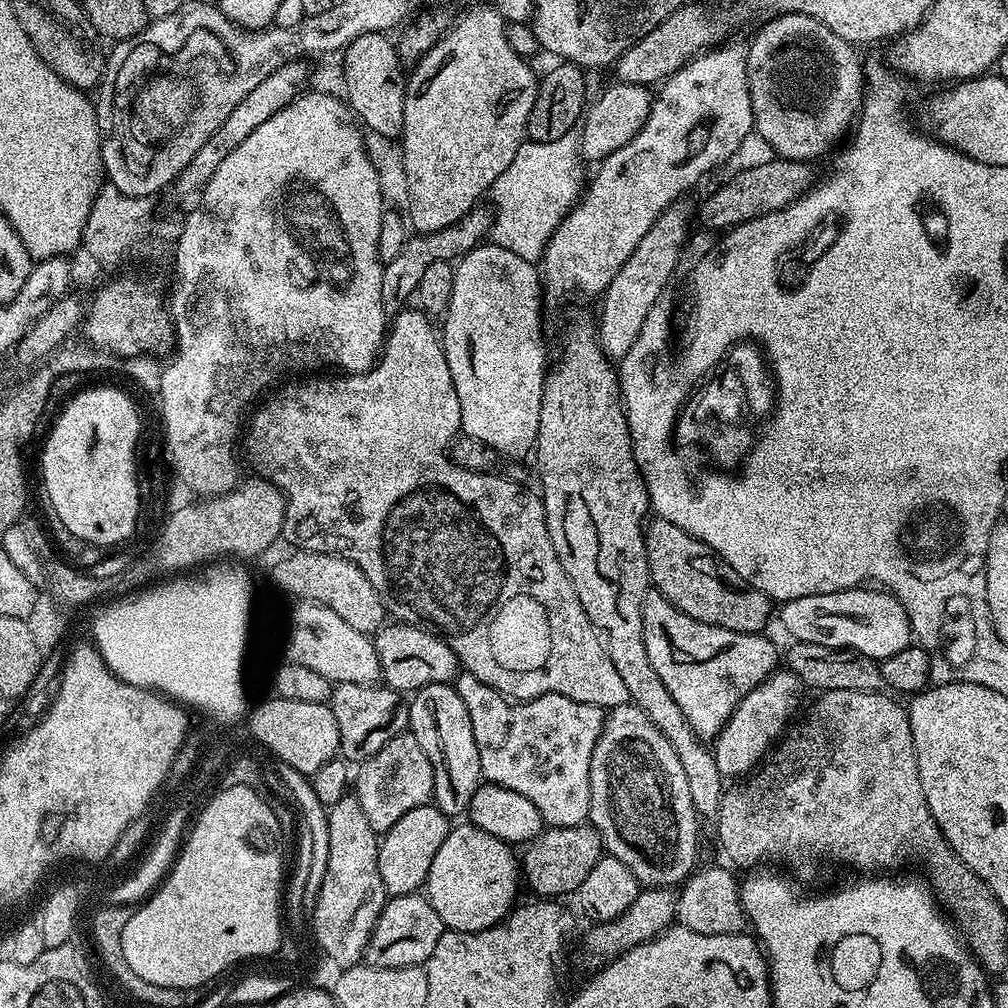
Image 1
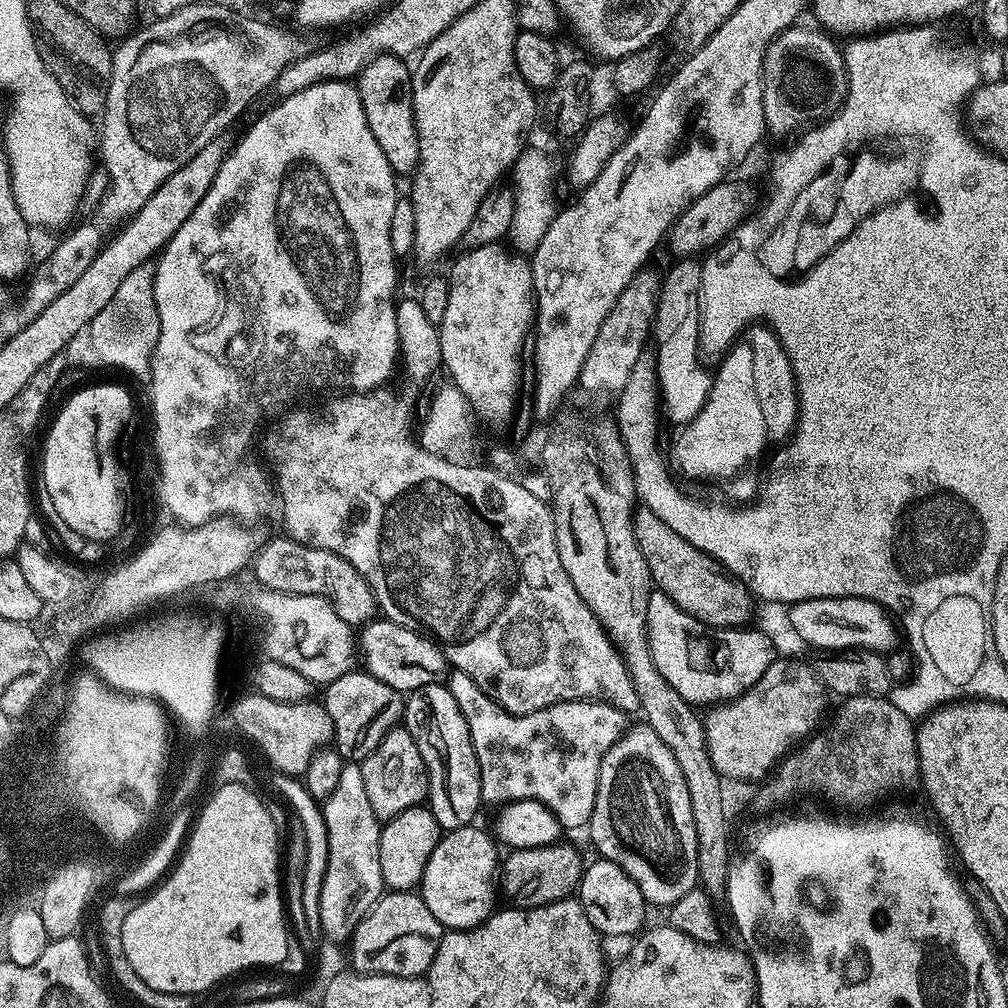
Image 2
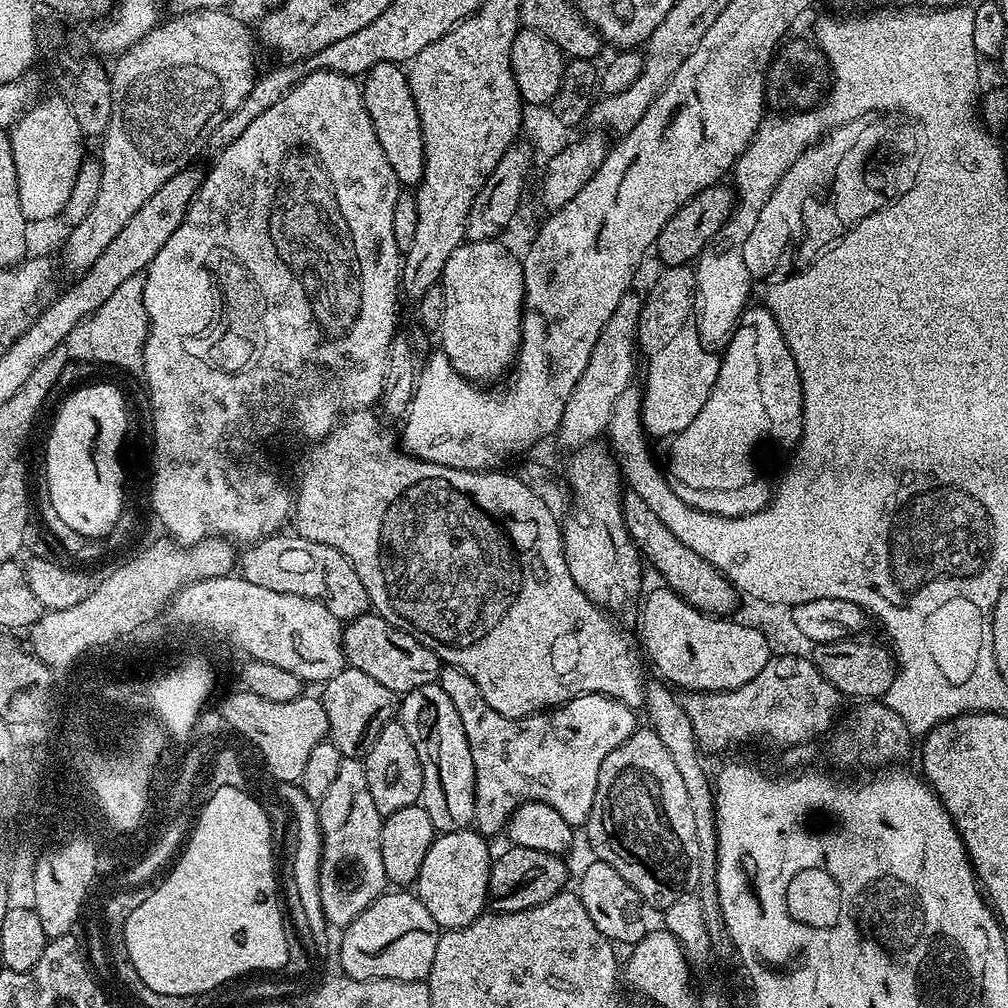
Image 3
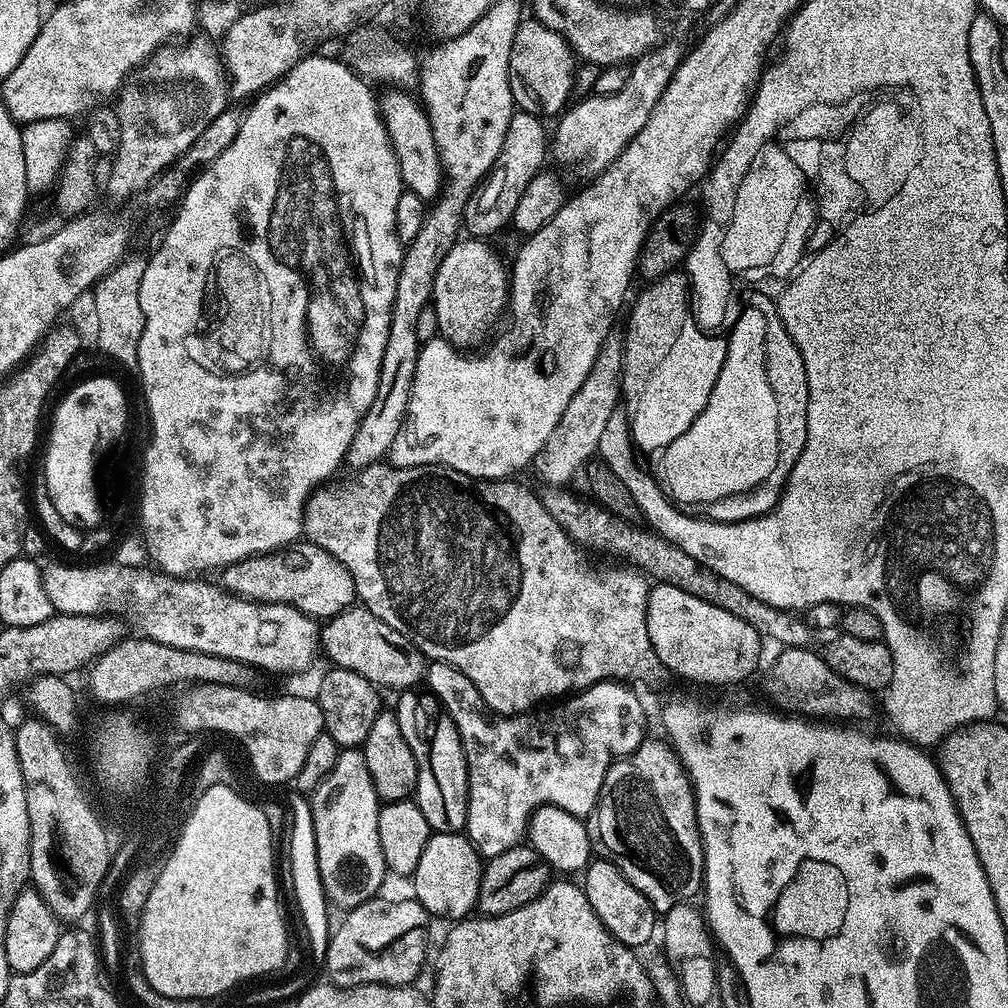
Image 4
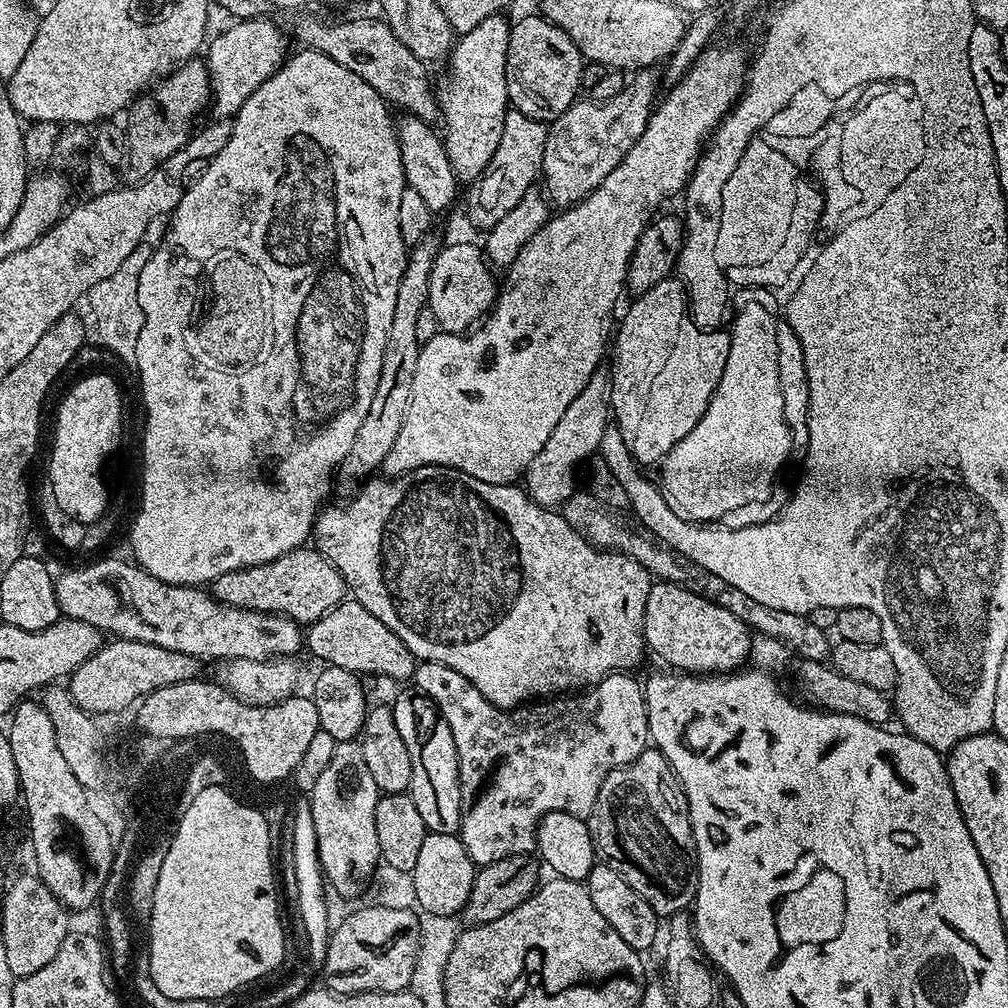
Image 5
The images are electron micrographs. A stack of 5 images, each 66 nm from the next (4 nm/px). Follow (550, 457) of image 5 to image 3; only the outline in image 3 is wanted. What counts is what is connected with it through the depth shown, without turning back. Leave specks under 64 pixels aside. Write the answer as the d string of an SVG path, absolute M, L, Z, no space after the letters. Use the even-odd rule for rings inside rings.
M624 296L622 302L614 306L610 322L602 326L602 334L598 334L598 342L594 342L590 362L586 362L586 370L582 370L582 378L578 378L560 419L558 437L560 436L561 442L568 450L591 444L607 429L610 414L614 410L614 402L618 402L618 394L622 394L622 390L626 390L633 383L632 371L636 368L635 356L638 356L637 336L641 305L640 296Z

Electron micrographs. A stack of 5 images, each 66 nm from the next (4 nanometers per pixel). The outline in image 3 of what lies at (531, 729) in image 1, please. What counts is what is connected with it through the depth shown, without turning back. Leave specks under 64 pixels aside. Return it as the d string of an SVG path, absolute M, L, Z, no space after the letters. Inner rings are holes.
M444 666L440 669L440 678L438 681L440 688L446 690L446 695L454 702L454 710L458 710L458 718L462 718L462 726L466 730L466 738L470 742L470 750L472 751L472 757L474 758L474 778L476 779L476 819L474 821L475 827L479 829L481 833L489 834L488 832L496 832L505 827L508 823L509 816L512 815L512 812L517 808L519 804L526 804L530 800L541 800L543 804L549 804L555 808L561 810L569 810L568 808L581 808L581 810L587 810L594 806L594 794L598 790L598 774L602 770L602 762L606 758L606 754L610 754L618 746L622 746L622 742L626 742L635 732L638 730L638 723L636 724L636 715L637 713L626 707L620 700L615 700L610 696L604 696L601 692L591 692L585 696L579 696L573 700L567 700L565 704L559 705L562 710L560 718L564 718L564 740L560 740L560 744L554 744L560 746L560 754L558 756L550 756L550 762L544 762L540 756L532 756L532 760L536 760L536 764L518 764L514 766L512 762L506 762L506 742L504 738L498 738L506 728L498 728L498 720L501 720L504 716L498 714L498 710L494 710L486 702L486 698L482 698L482 694L478 690L478 686L474 686L474 682L471 680L468 675L462 671L461 668L453 668L451 666Z

